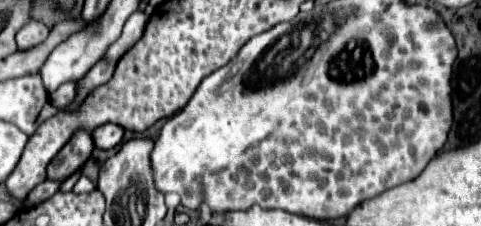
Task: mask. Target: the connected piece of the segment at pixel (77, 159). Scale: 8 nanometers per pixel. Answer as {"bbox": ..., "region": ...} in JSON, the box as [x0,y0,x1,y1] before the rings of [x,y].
{"bbox":[48,129,94,181],"region":[[[78,129],[74,137],[58,153],[58,157],[54,157],[54,161],[50,163],[48,179],[60,179],[60,181],[68,179],[78,167],[82,167],[88,161],[92,151],[94,151],[92,133]]]}

